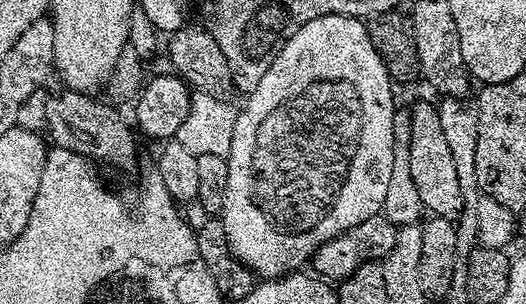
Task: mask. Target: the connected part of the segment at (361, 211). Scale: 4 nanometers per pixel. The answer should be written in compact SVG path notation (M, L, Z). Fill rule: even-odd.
M323 16L322 18L314 18L310 22L306 22L306 26L301 28L285 42L284 47L277 52L276 57L272 59L272 64L266 70L266 74L258 82L258 86L250 93L247 93L248 100L239 109L236 125L234 126L234 142L230 142L230 154L226 158L228 161L228 181L226 182L226 202L222 202L222 210L218 214L219 220L224 224L226 230L226 242L230 246L230 250L234 254L234 258L238 262L242 262L249 271L260 278L275 278L277 276L287 276L295 273L297 270L311 261L312 255L318 250L318 246L322 246L334 238L338 234L342 234L350 228L356 226L358 222L366 222L366 218L377 215L384 207L384 199L386 198L386 189L390 183L390 170L394 170L394 114L396 113L397 101L392 101L392 88L394 89L394 81L388 77L386 66L382 62L382 58L378 54L378 50L374 50L374 42L370 42L370 34L368 33L367 23L363 19L354 16Z

